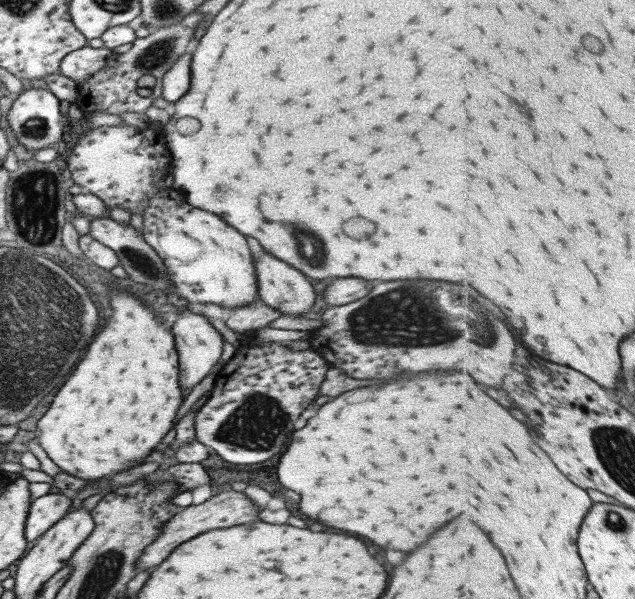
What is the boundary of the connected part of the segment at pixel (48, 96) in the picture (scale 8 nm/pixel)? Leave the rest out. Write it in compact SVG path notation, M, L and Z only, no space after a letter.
M36 84L34 88L26 89L10 106L8 110L8 122L12 132L18 138L18 142L28 150L40 150L52 147L56 142L68 138L70 123L68 113L63 114L60 110L60 99L58 99L47 87Z

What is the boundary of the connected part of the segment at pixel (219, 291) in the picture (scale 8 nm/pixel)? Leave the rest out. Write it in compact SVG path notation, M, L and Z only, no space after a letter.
M166 187L150 200L142 216L144 240L166 264L180 302L238 308L252 304L259 296L254 258L246 238L216 214L194 208L181 191Z

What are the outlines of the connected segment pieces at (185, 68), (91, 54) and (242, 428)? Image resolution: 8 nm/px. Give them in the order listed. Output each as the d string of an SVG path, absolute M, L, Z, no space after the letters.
M187 50L185 56L180 57L178 64L170 67L164 74L161 83L161 97L164 100L175 103L190 89L191 58L192 51Z
M89 44L67 54L60 64L60 74L75 80L79 85L106 64L112 53L110 48L93 48Z
M253 332L246 334L246 337L247 344L237 348L236 355L217 374L208 401L194 416L194 432L198 442L236 465L264 462L284 450L290 434L296 430L300 414L320 396L320 386L330 368L312 348L295 352L280 343L260 345L254 341Z

